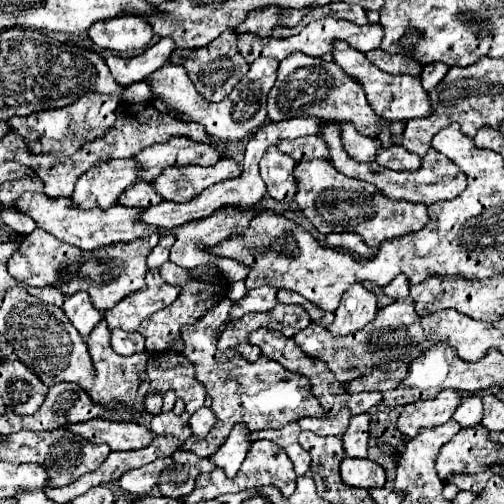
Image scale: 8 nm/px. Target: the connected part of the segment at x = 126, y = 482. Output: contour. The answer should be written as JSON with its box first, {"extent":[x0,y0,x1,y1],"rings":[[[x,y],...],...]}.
{"extent":[120,457,172,497],"rings":[[[160,457],[160,461],[152,461],[140,469],[132,469],[124,473],[124,477],[120,477],[120,487],[136,497],[146,497],[158,485],[160,473],[170,467],[172,467],[172,459]]]}

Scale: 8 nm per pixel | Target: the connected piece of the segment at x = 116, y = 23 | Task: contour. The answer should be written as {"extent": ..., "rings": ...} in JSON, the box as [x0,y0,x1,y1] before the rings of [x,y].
{"extent":[88,15,152,51],"rings":[[[120,15],[110,21],[96,21],[96,25],[88,29],[90,41],[110,51],[144,49],[152,35],[152,27],[136,15]]]}

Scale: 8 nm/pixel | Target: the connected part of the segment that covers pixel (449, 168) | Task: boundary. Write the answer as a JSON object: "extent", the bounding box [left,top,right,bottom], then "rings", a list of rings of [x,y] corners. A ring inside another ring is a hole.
{"extent":[320,125,466,205],"rings":[[[324,125],[320,137],[330,145],[330,155],[332,155],[332,165],[344,173],[346,177],[354,177],[360,181],[368,181],[372,185],[378,187],[378,191],[392,199],[392,201],[410,201],[410,203],[424,203],[424,205],[432,205],[436,201],[448,201],[458,197],[464,189],[466,189],[466,177],[464,173],[460,173],[460,169],[456,169],[456,165],[452,165],[452,161],[448,161],[448,157],[444,157],[442,153],[436,153],[434,149],[430,149],[428,157],[424,157],[420,171],[416,173],[396,173],[390,169],[384,169],[382,165],[374,163],[374,165],[360,165],[358,161],[352,161],[342,147],[340,141],[340,129],[336,129],[336,125]]]}

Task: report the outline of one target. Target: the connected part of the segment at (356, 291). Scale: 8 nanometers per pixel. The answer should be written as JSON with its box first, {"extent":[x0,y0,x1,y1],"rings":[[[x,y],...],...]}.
{"extent":[328,285,376,335],"rings":[[[352,285],[340,301],[340,307],[334,311],[334,321],[328,327],[334,335],[348,335],[364,325],[368,325],[376,317],[376,297],[364,285]]]}

